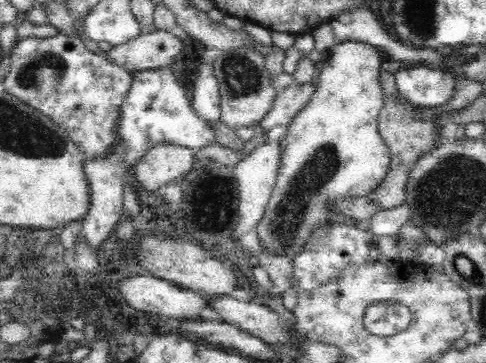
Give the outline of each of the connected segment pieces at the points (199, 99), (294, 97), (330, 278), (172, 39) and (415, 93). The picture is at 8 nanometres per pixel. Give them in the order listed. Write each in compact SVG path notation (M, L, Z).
M206 62L200 65L199 75L195 80L191 107L202 121L212 128L220 124L220 97L216 93L216 81L212 80L212 71Z
M293 82L285 89L280 89L264 120L260 123L263 129L269 131L274 126L288 125L290 118L296 116L299 110L310 100L315 87L311 82L304 84Z
M334 226L328 244L320 253L300 253L293 258L293 276L296 288L312 292L330 283L338 282L342 273L351 266L372 266L379 257L378 235L358 227Z
M152 30L138 34L109 51L112 62L132 73L170 68L174 58L184 50L184 40L168 30Z
M432 66L400 68L395 73L398 92L416 106L438 106L454 92L455 71Z

